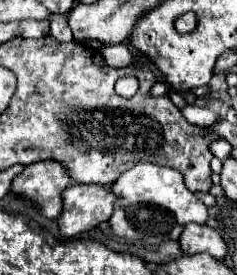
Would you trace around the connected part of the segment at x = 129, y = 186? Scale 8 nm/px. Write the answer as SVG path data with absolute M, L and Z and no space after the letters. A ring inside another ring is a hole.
M138 163L114 181L112 191L118 195L118 201L114 205L110 225L118 237L160 245L164 241L178 241L188 223L208 223L206 205L186 189L182 175L170 167Z

